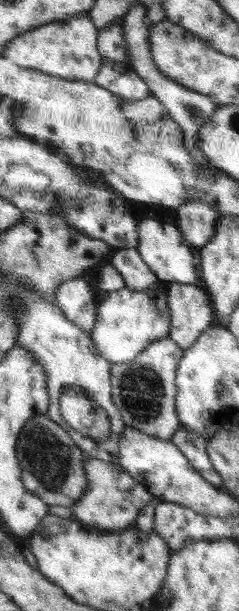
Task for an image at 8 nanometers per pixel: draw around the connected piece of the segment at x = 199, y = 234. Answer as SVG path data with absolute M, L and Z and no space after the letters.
M189 199L176 210L179 231L182 231L184 240L193 249L205 246L215 234L220 219L217 209L201 199Z

